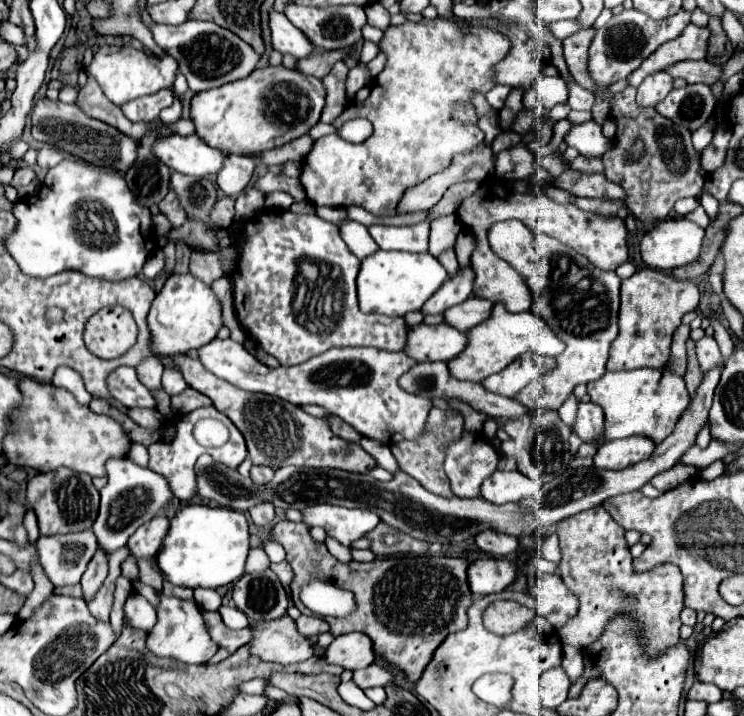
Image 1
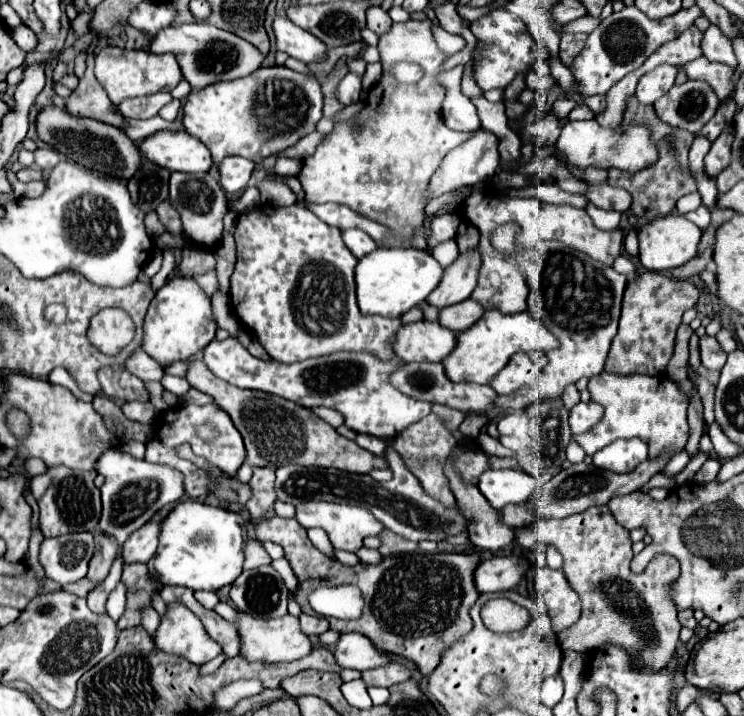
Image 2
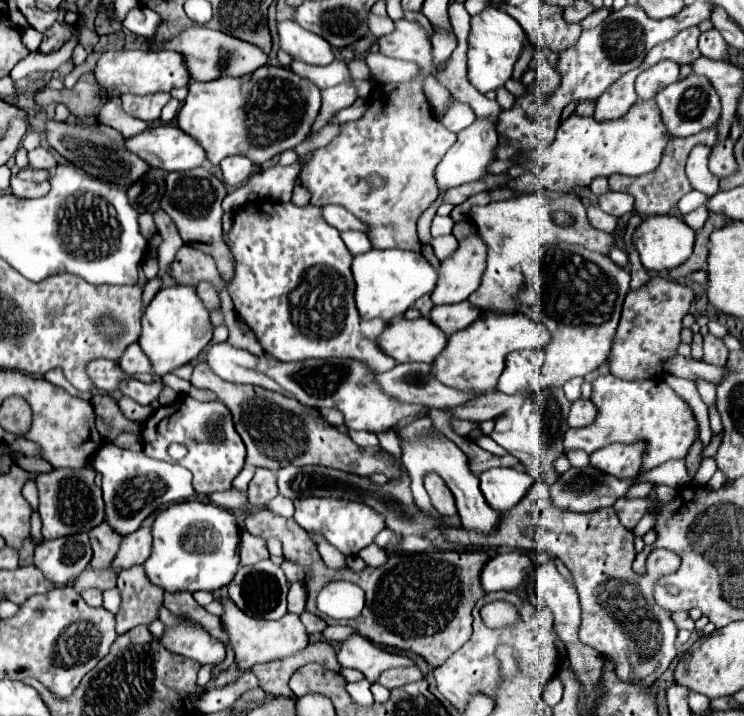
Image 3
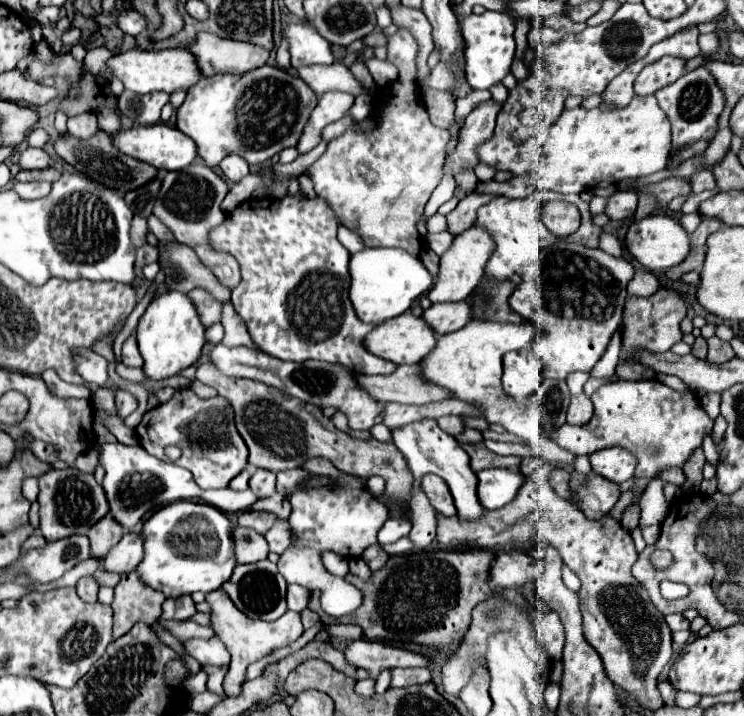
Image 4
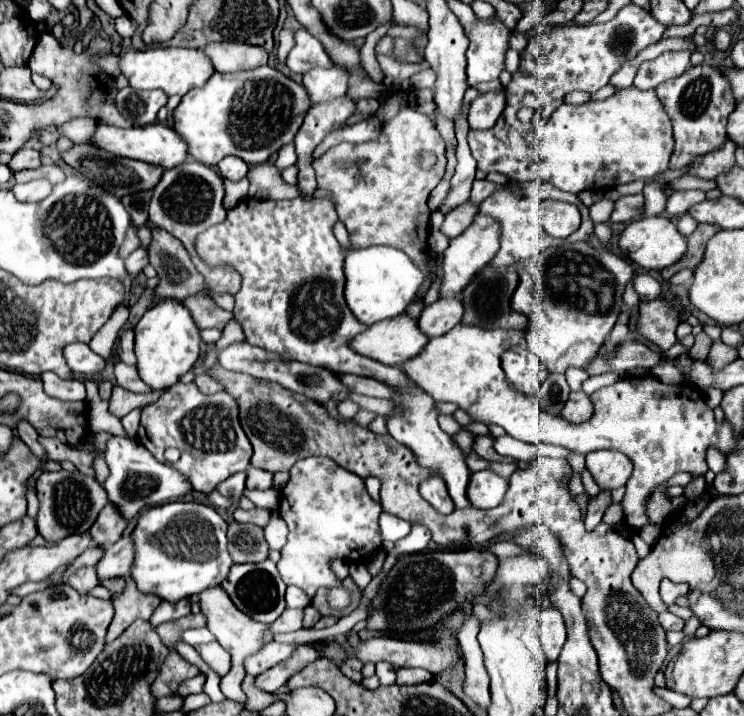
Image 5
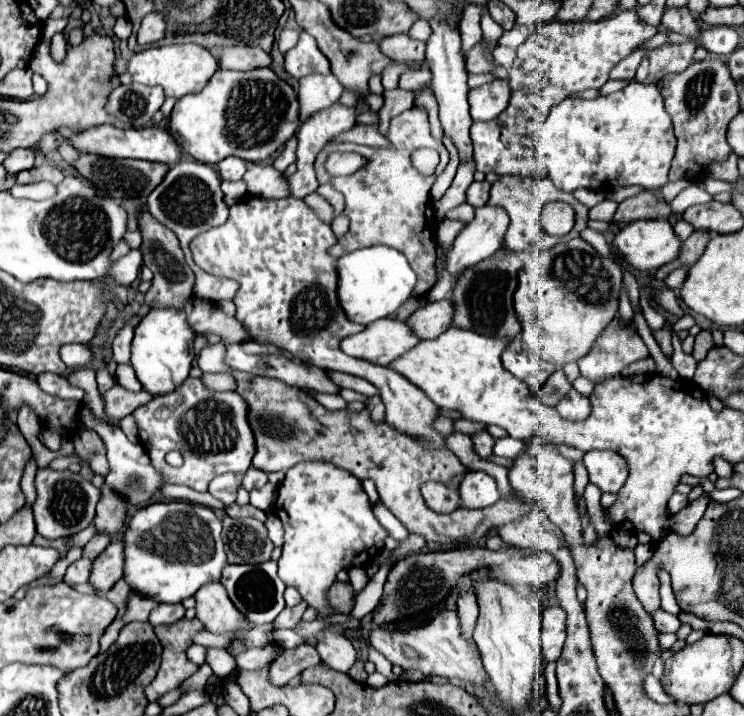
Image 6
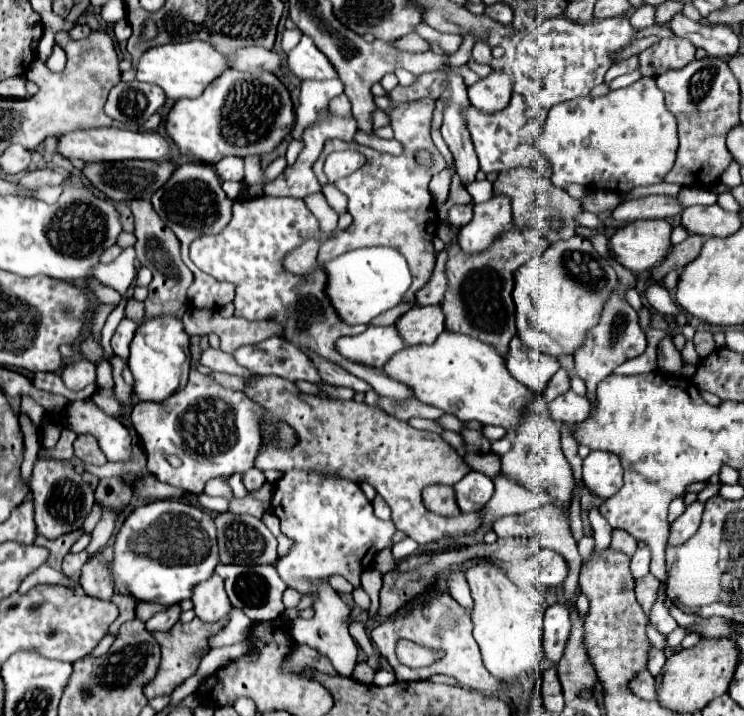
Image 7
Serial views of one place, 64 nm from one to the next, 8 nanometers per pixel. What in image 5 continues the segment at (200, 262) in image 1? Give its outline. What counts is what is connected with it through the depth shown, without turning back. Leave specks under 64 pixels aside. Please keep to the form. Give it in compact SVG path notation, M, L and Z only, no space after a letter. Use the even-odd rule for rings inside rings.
M196 294L196 296L188 296L188 300L184 300L184 304L188 306L188 310L192 312L194 322L198 324L198 328L218 328L222 330L224 324L232 318L230 312L222 310L210 296L206 294Z

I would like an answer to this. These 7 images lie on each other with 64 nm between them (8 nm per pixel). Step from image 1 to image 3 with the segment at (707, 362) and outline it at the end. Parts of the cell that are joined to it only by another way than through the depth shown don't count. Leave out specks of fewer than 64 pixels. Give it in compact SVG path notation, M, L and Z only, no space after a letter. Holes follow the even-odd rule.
M712 334L704 336L704 362L708 364L726 364L728 350L724 342Z

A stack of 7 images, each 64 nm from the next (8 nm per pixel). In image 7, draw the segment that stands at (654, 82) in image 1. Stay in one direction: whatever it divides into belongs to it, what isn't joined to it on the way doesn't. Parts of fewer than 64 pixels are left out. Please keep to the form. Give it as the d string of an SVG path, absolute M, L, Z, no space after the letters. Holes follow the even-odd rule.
M672 36L662 38L640 54L640 74L644 78L656 78L666 70L680 70L694 60L694 44L690 40Z

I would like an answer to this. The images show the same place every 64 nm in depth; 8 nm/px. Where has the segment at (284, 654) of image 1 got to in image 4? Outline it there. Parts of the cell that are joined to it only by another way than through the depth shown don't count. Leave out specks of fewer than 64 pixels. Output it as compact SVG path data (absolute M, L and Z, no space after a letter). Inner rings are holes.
M222 590L210 592L206 594L206 602L212 606L212 628L216 632L216 636L226 644L232 662L230 662L230 670L224 678L224 692L230 696L238 696L238 684L244 680L246 676L246 668L256 662L262 660L264 656L272 654L274 650L286 648L292 642L296 642L302 634L304 634L304 626L300 622L300 614L298 612L286 612L280 620L276 622L264 622L264 620L252 620L248 616L244 616L244 612L240 612L232 600L228 600L228 594L224 594Z

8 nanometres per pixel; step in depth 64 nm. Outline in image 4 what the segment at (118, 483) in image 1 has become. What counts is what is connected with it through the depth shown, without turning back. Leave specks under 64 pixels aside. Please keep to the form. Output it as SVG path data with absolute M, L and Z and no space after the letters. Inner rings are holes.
M104 444L100 448L100 466L106 470L102 488L106 492L108 504L110 504L110 516L124 526L126 530L132 530L146 512L154 510L156 506L164 506L176 500L192 500L200 498L222 512L240 512L252 506L259 498L250 490L236 492L236 490L200 490L198 484L192 478L192 472L186 468L180 468L174 462L162 462L154 456L150 456L142 446L124 446L124 444Z

